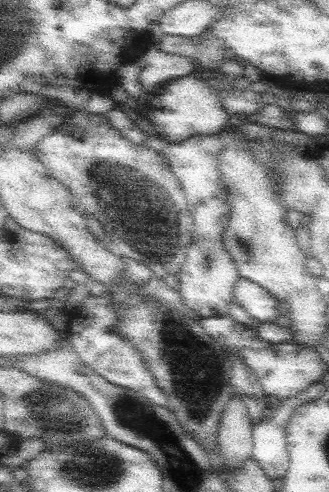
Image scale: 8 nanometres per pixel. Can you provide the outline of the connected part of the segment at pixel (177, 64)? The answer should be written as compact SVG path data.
M158 45L147 46L144 55L144 70L141 76L141 84L145 90L153 92L157 84L169 82L185 75L192 74L198 64L194 59L180 55L165 53L158 48Z

